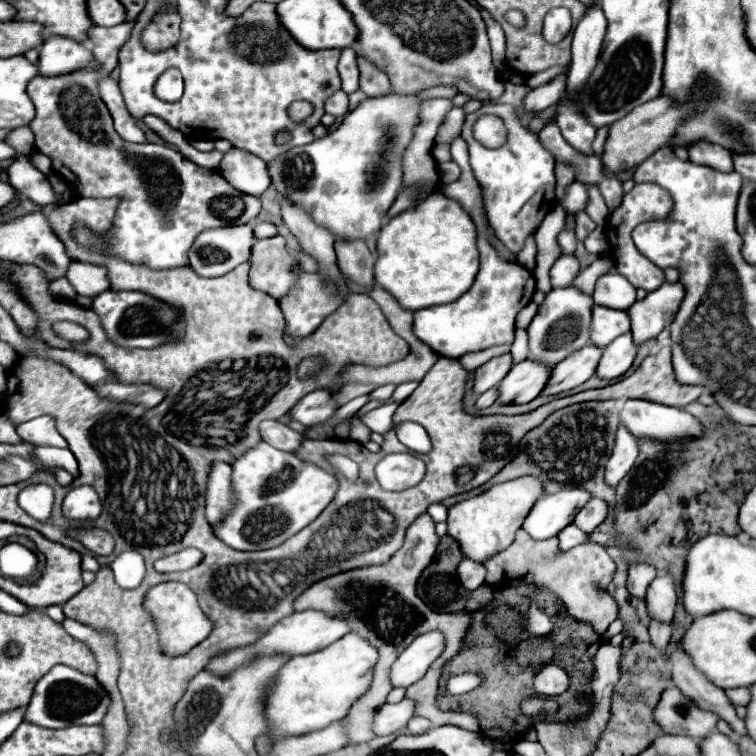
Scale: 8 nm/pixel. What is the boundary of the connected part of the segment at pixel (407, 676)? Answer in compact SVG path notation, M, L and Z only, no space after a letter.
M427 632L421 634L411 642L411 646L393 662L389 680L393 686L411 686L415 684L431 666L431 662L441 654L443 650L443 634L439 632Z

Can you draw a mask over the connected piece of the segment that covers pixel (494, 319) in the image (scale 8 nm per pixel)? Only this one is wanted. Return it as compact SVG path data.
M457 136L451 142L451 156L461 166L463 174L457 182L447 184L443 188L443 194L457 200L461 208L473 218L477 228L477 250L479 250L479 272L475 276L473 286L455 302L445 306L431 306L425 310L415 312L413 332L415 336L431 346L431 350L445 358L461 358L469 352L481 352L491 346L501 344L513 344L515 336L515 316L523 306L527 306L535 292L535 280L529 270L525 270L517 262L505 262L499 258L499 254L493 250L493 246L487 242L487 226L485 226L485 210L481 200L481 188L477 186L471 168L469 168L469 156L467 156L467 142Z

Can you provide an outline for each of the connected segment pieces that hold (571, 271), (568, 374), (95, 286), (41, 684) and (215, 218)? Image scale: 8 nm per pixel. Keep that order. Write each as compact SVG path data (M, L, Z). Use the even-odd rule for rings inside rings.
M563 254L557 258L557 262L551 268L551 286L571 286L575 276L579 274L579 260L575 254Z
M593 344L585 346L585 350L577 350L577 354L569 354L565 362L559 362L551 370L549 382L545 384L545 390L541 392L541 396L559 394L583 384L595 374L599 358L601 358L601 350Z
M71 262L69 270L67 270L67 280L75 288L77 296L87 296L87 298L95 298L97 294L101 294L109 288L105 268L93 266L93 264Z
M53 666L33 688L33 698L27 706L23 722L43 728L67 728L73 724L99 724L109 706L109 696L93 676L85 676L69 666Z
M127 20L127 22L111 26L111 28L93 26L89 30L91 52L101 62L99 72L81 70L81 72L73 72L67 76L55 76L55 78L35 76L27 86L27 94L37 110L29 128L35 134L35 148L51 158L53 168L55 170L63 168L73 174L73 186L79 196L83 196L83 198L119 198L119 208L115 212L111 228L103 234L97 234L97 232L89 230L85 224L75 224L71 230L71 236L75 242L79 242L87 250L93 250L99 254L109 254L109 256L121 258L129 264L143 264L143 266L155 268L155 270L187 266L187 250L191 248L191 244L199 232L203 232L207 228L217 228L217 226L249 224L251 220L257 218L257 214L261 210L261 202L255 196L235 190L217 170L209 170L209 168L201 168L201 166L193 164L189 158L185 158L175 148L169 148L165 144L151 144L151 142L129 144L119 138L119 134L111 126L111 122L113 122L111 114L99 96L97 80L107 76L117 66L117 50L129 40L129 30L133 30L133 26L135 26L135 20Z

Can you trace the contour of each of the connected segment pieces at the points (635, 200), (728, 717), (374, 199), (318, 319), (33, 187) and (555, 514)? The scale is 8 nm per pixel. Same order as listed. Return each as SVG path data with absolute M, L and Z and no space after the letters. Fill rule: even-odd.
M635 184L635 188L623 196L621 206L609 216L607 222L607 238L611 244L611 254L615 260L615 270L625 276L635 288L643 288L647 292L657 290L665 278L663 278L663 270L657 268L651 260L647 260L641 252L635 250L635 244L631 240L631 232L635 226L639 226L641 222L649 222L649 220L663 220L669 212L671 212L671 196L659 188L657 184Z
M675 646L671 652L671 678L687 698L693 698L693 702L701 706L701 710L713 710L713 714L725 720L733 732L741 736L747 734L745 722L735 714L735 706L729 702L725 692L693 668L691 660L685 658L679 646Z
M391 92L387 96L367 98L355 110L351 110L341 126L331 130L325 138L313 140L311 144L299 148L291 148L289 152L277 156L273 162L267 162L271 184L281 198L289 198L289 202L295 206L309 210L313 222L325 226L335 236L335 240L351 242L353 238L367 238L373 234L373 230L381 228L383 214L387 214L389 206L397 198L401 186L401 156L411 142L417 114L417 94L399 96Z
M301 274L297 286L285 298L279 298L289 336L303 338L311 334L343 300L345 296L333 296L317 274Z
M17 158L9 170L9 184L21 192L27 200L31 200L37 206L57 206L61 202L61 196L57 196L43 172L31 166L29 158Z
M569 488L555 494L541 496L533 510L529 510L529 516L523 522L523 530L531 534L535 540L547 540L557 536L565 526L569 526L575 518L575 514L587 504L591 496L583 490Z

